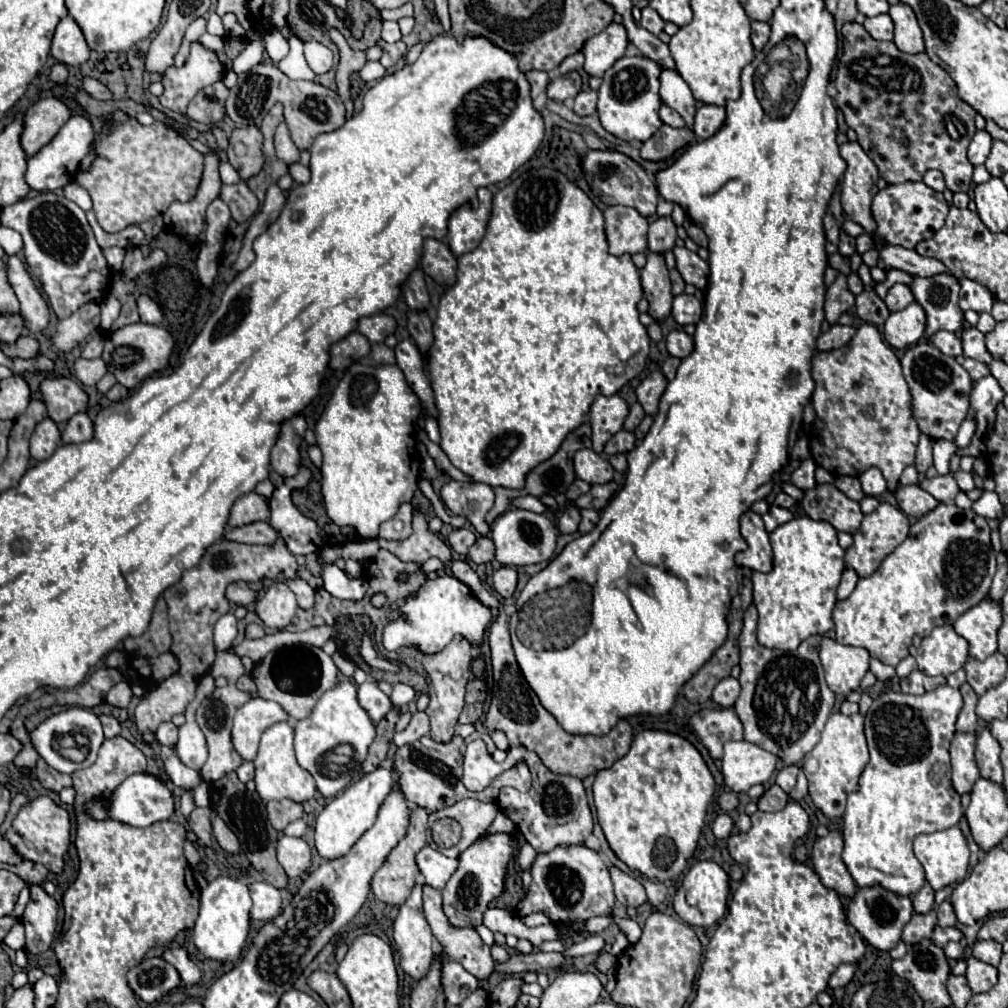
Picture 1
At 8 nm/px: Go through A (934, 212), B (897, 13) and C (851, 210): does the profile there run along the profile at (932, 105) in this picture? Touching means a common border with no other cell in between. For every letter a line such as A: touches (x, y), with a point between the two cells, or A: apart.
A: touches (905, 182)
B: touches (905, 52)
C: touches (869, 158)

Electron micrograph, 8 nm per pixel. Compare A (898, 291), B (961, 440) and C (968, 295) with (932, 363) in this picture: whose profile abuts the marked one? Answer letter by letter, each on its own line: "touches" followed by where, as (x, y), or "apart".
A: apart
B: touches (959, 427)
C: apart

